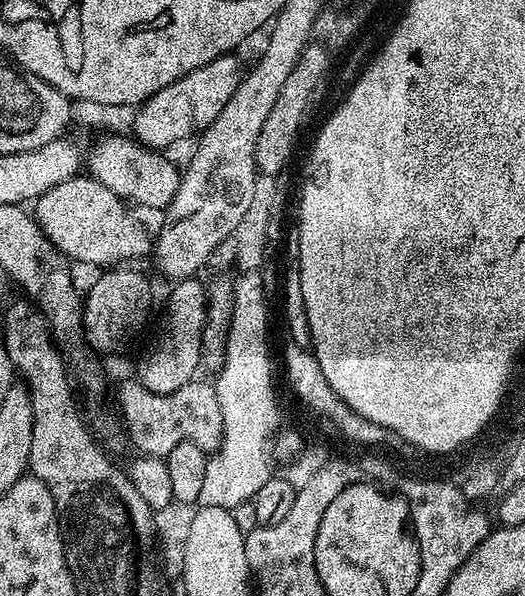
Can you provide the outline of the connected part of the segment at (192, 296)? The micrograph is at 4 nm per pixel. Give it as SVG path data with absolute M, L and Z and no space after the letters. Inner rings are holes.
M195 277L181 279L172 286L175 288L167 299L167 312L163 315L163 344L153 348L139 363L138 381L153 393L173 393L181 389L181 385L192 382L196 378L195 370L200 370L203 357L203 330L207 320L207 287L199 284L199 281Z

